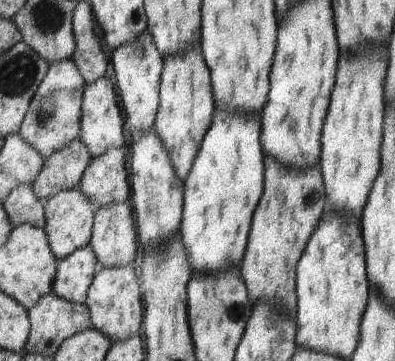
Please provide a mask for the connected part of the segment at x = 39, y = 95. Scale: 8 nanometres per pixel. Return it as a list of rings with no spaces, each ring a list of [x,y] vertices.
[[[72,59],[50,65],[48,75],[33,96],[20,129],[20,136],[29,145],[35,146],[44,159],[50,158],[81,136],[86,86],[84,75]]]

